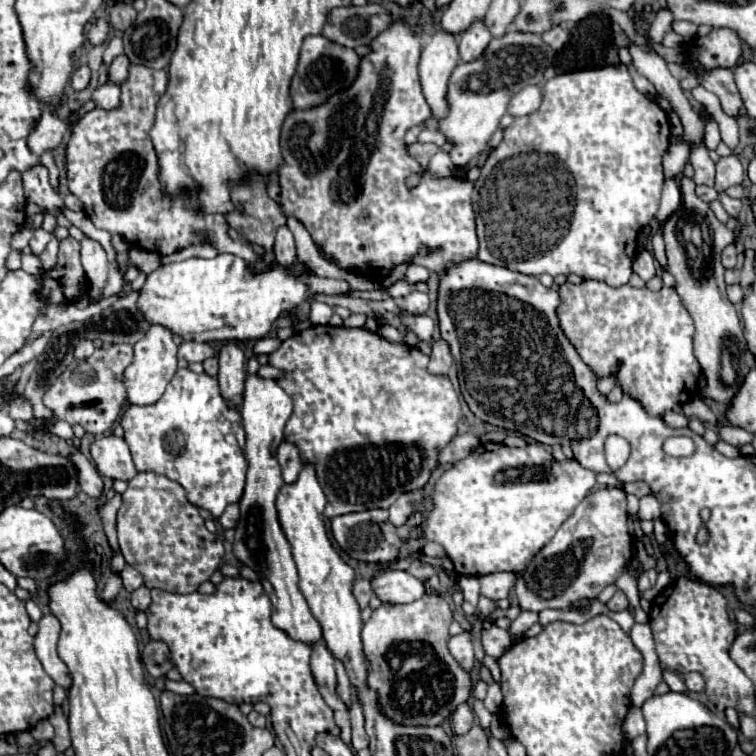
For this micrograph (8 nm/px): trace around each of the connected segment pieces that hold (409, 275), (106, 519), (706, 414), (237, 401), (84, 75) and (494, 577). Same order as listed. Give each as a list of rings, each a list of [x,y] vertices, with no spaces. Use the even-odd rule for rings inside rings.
[[[409,265],[407,273],[405,273],[405,281],[407,283],[417,283],[417,281],[427,281],[429,279],[429,271],[421,265]]]
[[[115,493],[113,499],[103,501],[101,507],[99,507],[99,517],[101,517],[103,529],[105,529],[105,535],[107,535],[107,539],[109,539],[109,545],[111,545],[111,549],[113,549],[113,553],[119,551],[119,545],[117,545],[117,533],[115,533],[115,517],[117,517],[117,511],[119,511],[121,503],[121,494]]]
[[[695,397],[695,399],[687,401],[687,403],[683,405],[683,411],[685,411],[687,417],[697,417],[697,419],[701,419],[703,423],[711,423],[711,425],[717,423],[715,413],[713,413],[705,403],[703,403],[701,397]]]
[[[227,343],[219,349],[217,353],[219,359],[219,385],[221,385],[221,393],[227,399],[229,405],[239,407],[243,401],[243,383],[245,383],[245,355],[243,351],[233,345]]]
[[[81,65],[79,69],[75,69],[73,77],[71,77],[71,87],[75,91],[83,91],[87,85],[89,85],[89,79],[91,79],[91,71],[87,65]]]
[[[491,573],[491,575],[483,575],[479,577],[481,583],[481,595],[489,597],[489,599],[503,599],[509,595],[513,583],[515,583],[515,573]]]

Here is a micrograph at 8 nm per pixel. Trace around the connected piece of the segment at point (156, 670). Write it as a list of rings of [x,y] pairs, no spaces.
[[[149,641],[143,649],[143,663],[145,669],[153,675],[153,677],[165,677],[167,671],[173,667],[171,657],[169,657],[169,647],[163,641]]]

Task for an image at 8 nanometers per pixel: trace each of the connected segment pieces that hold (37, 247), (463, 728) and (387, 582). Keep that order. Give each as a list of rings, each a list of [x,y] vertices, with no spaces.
[[[37,229],[35,233],[33,233],[33,237],[31,237],[31,241],[29,241],[29,247],[31,247],[31,251],[35,253],[35,255],[39,255],[43,249],[45,249],[45,245],[51,241],[51,233],[47,233],[45,229]]]
[[[463,703],[463,705],[459,705],[457,709],[455,709],[455,713],[451,715],[451,731],[455,733],[455,735],[463,735],[463,733],[467,733],[469,729],[471,729],[471,725],[473,725],[473,711],[471,711],[471,707],[467,705],[467,703]]]
[[[387,571],[387,573],[379,575],[379,577],[375,577],[371,583],[373,583],[375,593],[379,595],[379,599],[383,603],[413,603],[415,599],[421,599],[425,595],[425,581],[415,579],[407,571]]]

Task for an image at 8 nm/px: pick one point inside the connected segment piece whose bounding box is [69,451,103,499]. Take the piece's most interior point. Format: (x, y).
(90, 481)

